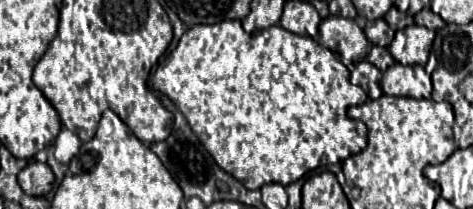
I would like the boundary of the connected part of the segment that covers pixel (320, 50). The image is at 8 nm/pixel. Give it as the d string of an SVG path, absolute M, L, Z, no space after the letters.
M224 20L224 22L218 22L218 24L196 24L192 26L190 30L184 32L184 36L180 38L178 46L172 50L172 54L166 58L164 66L160 66L154 76L152 76L152 88L154 90L160 90L162 94L166 94L176 106L178 110L184 114L184 118L188 120L192 132L198 136L198 140L202 142L202 146L212 154L212 158L216 160L216 164L232 174L236 180L240 180L248 190L256 190L256 188L262 188L264 184L270 184L270 182L278 182L282 186L288 186L296 180L300 180L306 172L312 172L316 170L318 166L322 164L336 164L336 162L344 162L348 156L354 156L358 152L362 152L368 144L368 138L366 138L366 126L362 122L356 122L352 118L348 118L348 108L354 106L354 104L362 104L368 100L368 94L360 88L360 86L354 86L350 82L350 72L348 68L324 46L320 46L318 42L314 42L312 38L308 36L298 36L298 34L292 34L288 30L284 30L282 26L270 26L266 30L258 30L258 32L244 32L242 28L242 22L240 20Z

